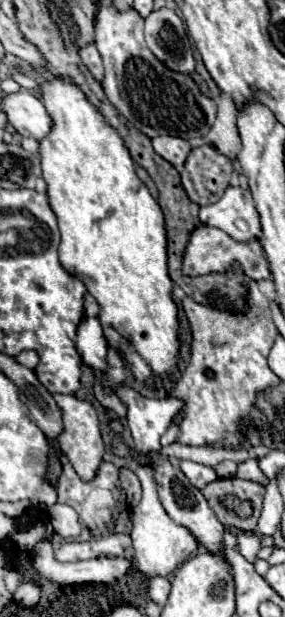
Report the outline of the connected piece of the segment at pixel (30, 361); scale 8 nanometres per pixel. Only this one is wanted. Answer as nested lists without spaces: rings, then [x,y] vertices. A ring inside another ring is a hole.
[[[22,351],[22,353],[16,357],[16,361],[22,363],[22,365],[26,365],[26,367],[30,367],[30,369],[36,369],[40,357],[38,357],[36,351]]]

